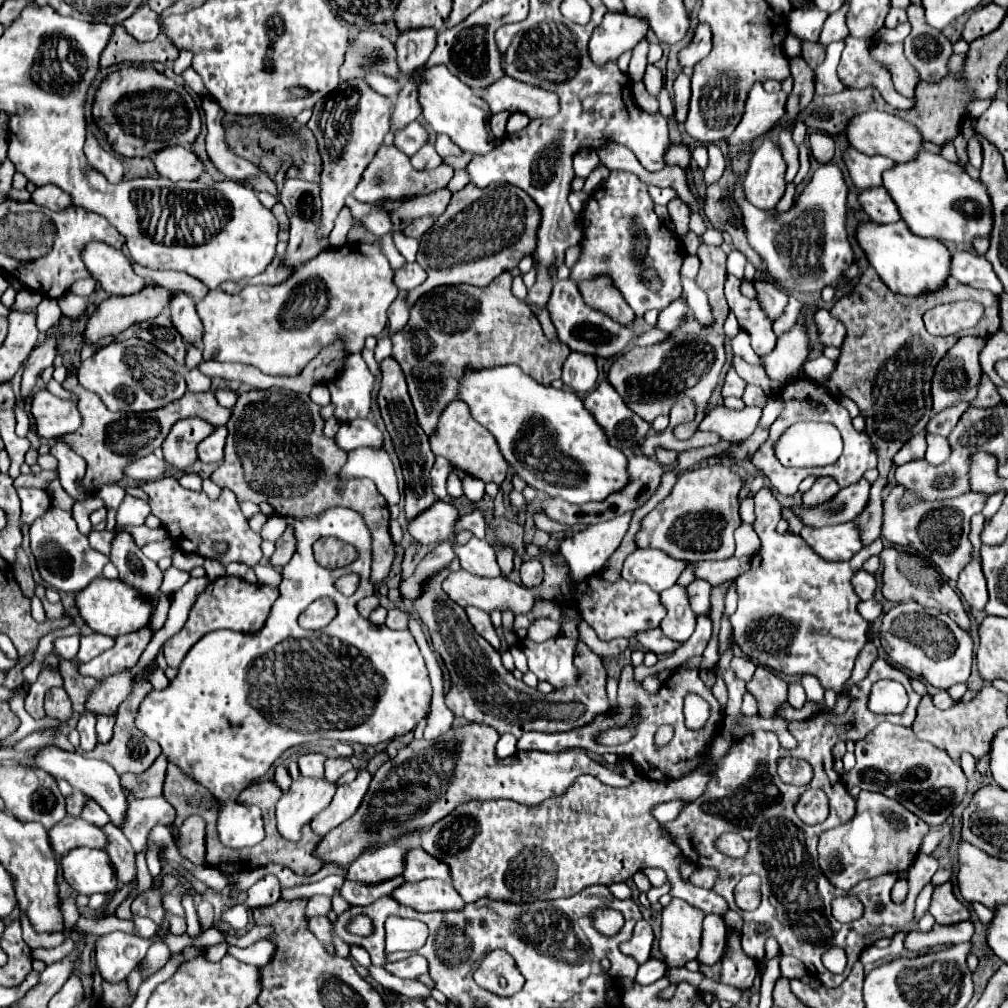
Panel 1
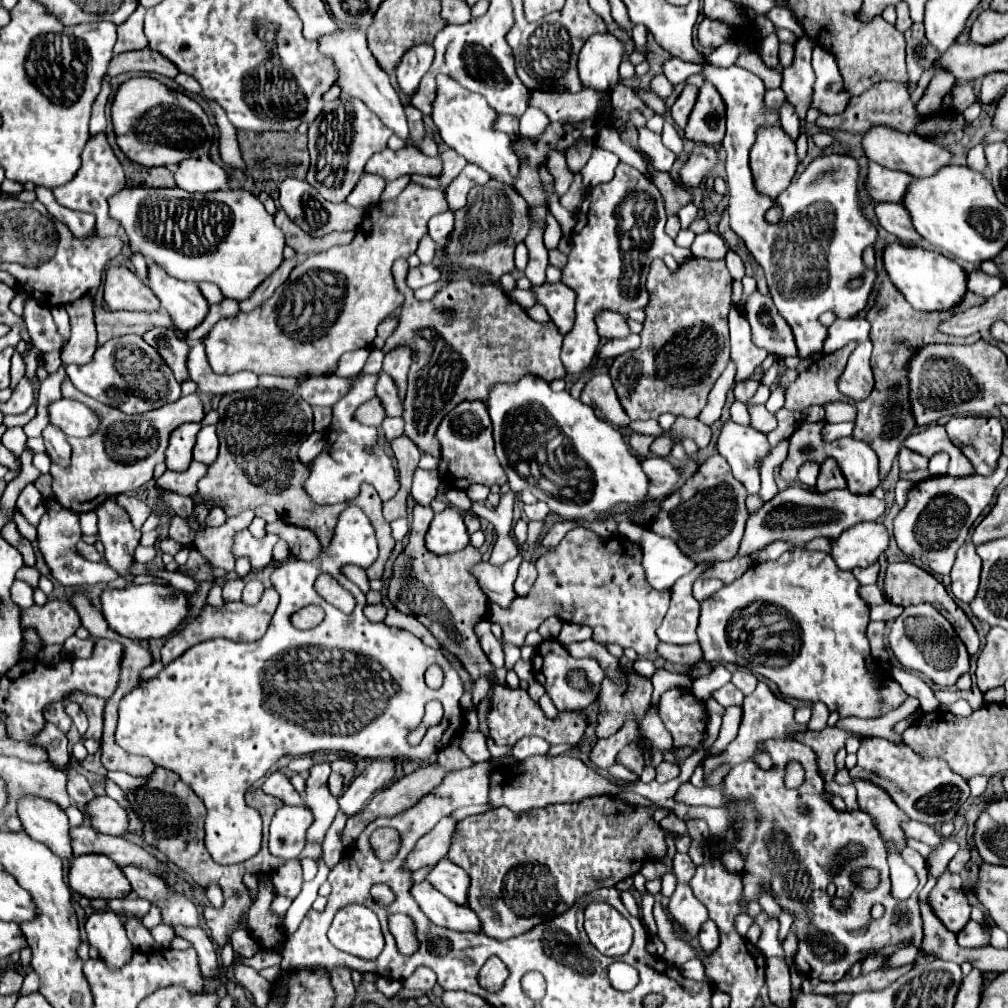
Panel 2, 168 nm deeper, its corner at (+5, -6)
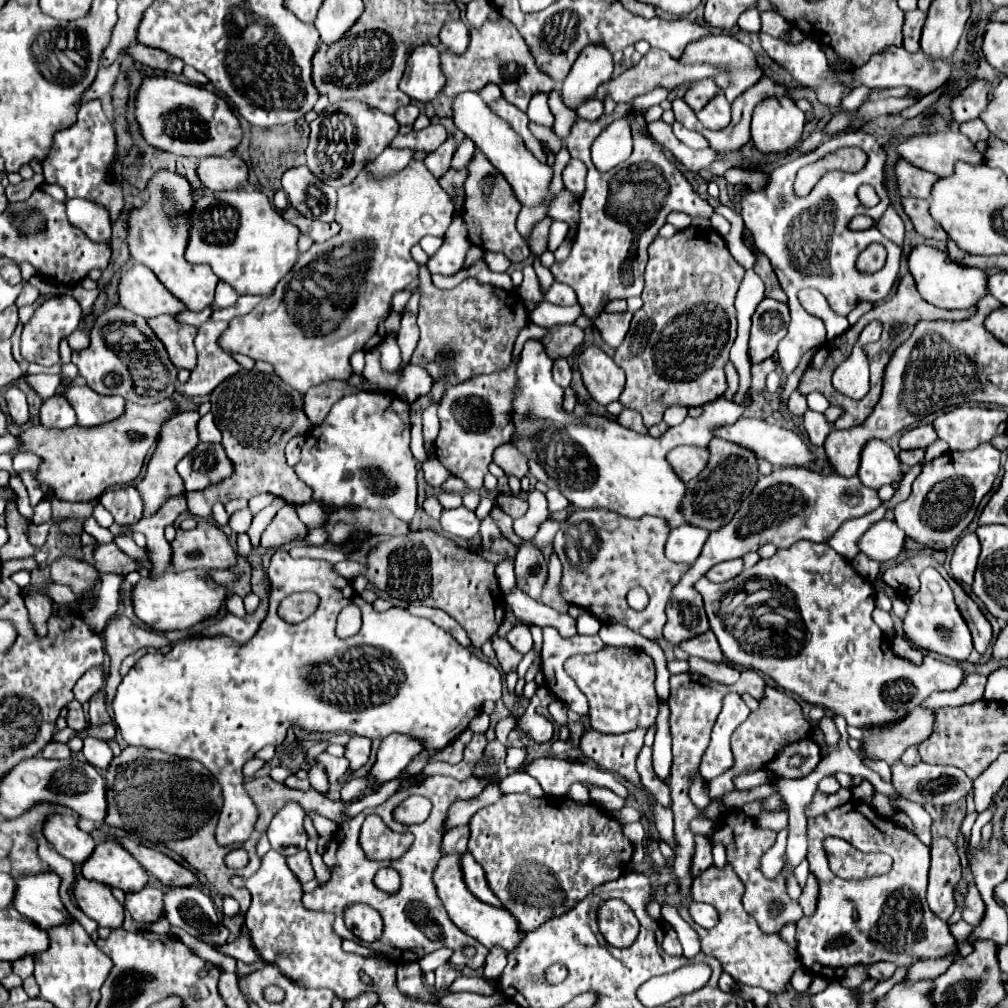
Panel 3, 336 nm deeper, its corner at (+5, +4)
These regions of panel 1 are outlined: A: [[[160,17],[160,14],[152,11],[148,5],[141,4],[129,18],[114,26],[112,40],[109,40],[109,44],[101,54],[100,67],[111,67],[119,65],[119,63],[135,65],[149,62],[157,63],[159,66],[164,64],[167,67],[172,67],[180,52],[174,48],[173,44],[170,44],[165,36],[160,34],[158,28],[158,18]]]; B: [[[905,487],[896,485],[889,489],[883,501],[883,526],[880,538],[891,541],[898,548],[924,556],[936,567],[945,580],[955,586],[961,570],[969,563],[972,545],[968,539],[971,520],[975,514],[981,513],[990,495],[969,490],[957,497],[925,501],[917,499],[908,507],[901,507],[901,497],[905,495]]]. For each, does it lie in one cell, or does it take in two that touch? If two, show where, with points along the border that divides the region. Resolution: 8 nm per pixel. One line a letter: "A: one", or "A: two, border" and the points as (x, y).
A: two, border (121, 24), (124, 30), (136, 40), (152, 40), (159, 33)
B: one

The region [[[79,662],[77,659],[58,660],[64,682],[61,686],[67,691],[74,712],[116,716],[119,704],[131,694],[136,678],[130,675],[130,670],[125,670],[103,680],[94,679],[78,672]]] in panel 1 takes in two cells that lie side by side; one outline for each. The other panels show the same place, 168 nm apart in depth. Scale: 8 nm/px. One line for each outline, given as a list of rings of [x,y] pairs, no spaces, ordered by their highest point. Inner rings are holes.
[[[62,659],[58,660],[58,669],[63,676],[63,684],[61,686],[65,691],[67,691],[74,712],[78,715],[87,712],[86,703],[88,697],[92,691],[95,690],[97,684],[100,680],[94,679],[94,677],[85,676],[85,674],[80,674],[78,672],[78,663],[80,661],[77,659]]]
[[[130,670],[100,680],[88,697],[86,710],[93,716],[97,714],[116,716],[119,704],[131,694],[135,680],[136,678],[130,675]]]

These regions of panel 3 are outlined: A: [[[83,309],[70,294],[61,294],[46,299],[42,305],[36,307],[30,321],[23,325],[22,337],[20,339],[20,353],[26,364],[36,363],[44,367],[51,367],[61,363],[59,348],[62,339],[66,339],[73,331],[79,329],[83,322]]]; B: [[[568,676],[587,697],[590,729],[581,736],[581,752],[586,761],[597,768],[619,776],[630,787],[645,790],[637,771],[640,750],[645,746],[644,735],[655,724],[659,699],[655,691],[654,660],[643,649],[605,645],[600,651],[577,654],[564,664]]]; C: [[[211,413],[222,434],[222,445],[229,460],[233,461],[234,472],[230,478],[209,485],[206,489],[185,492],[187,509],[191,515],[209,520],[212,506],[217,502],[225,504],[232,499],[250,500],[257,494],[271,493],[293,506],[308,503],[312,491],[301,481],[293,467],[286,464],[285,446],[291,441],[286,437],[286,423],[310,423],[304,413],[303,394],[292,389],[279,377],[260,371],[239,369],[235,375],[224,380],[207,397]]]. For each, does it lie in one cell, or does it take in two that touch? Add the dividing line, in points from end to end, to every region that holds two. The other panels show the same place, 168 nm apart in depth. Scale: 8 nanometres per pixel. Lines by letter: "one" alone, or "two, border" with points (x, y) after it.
A: one
B: two, border (590, 728), (609, 735), (628, 732), (638, 727), (646, 730)
C: one

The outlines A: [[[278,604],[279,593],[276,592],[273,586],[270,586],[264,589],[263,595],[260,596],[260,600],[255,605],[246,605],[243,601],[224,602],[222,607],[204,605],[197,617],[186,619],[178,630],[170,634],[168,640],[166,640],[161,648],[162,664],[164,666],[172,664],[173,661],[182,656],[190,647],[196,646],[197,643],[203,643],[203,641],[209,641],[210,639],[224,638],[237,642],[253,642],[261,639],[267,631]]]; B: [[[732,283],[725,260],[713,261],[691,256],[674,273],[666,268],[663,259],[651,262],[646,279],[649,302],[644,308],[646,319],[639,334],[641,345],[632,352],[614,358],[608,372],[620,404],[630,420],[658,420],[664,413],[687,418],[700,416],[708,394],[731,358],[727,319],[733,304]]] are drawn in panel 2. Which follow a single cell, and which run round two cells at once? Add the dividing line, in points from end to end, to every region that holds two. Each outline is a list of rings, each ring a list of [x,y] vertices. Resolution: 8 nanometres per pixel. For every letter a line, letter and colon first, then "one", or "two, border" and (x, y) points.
A: one
B: one

